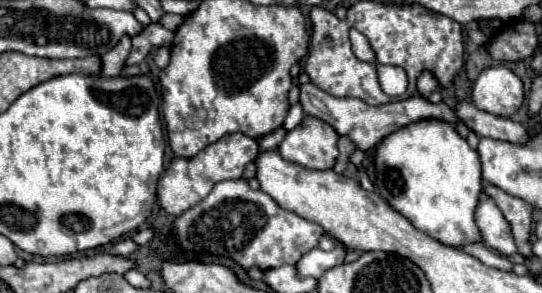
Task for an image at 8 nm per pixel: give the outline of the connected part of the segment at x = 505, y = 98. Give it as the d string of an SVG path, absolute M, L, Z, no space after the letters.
M504 65L484 69L472 87L472 103L492 115L510 117L524 101L522 81Z

